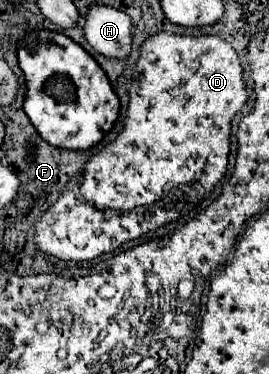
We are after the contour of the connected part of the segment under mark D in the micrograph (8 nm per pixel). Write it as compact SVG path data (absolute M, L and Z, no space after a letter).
M157 33L143 43L135 73L135 81L129 87L125 129L85 163L81 179L71 179L59 201L35 223L39 249L57 259L89 261L177 221L185 207L211 193L227 171L231 121L249 101L243 67L235 49L219 37Z

